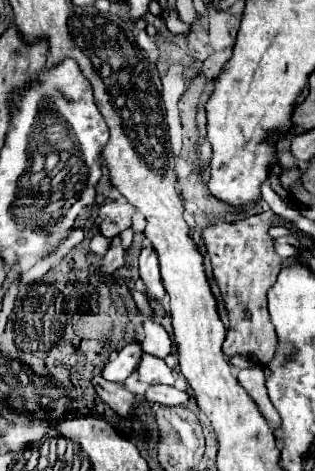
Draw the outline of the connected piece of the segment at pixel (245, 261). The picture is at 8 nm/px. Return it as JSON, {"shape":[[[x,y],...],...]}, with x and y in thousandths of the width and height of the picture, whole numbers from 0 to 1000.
{"shape":[[[854,444],[749,473],[686,473],[673,482],[654,482],[641,495],[641,512],[673,554],[679,588],[692,597],[730,673],[730,699],[711,724],[711,754],[737,758],[756,749],[800,749],[832,775],[857,771],[883,732],[883,715],[870,690],[857,686],[844,643],[844,622],[876,601],[889,558],[902,558],[902,550],[889,550],[870,533],[870,507],[851,499],[851,486],[876,469],[889,469],[889,461]]]}

